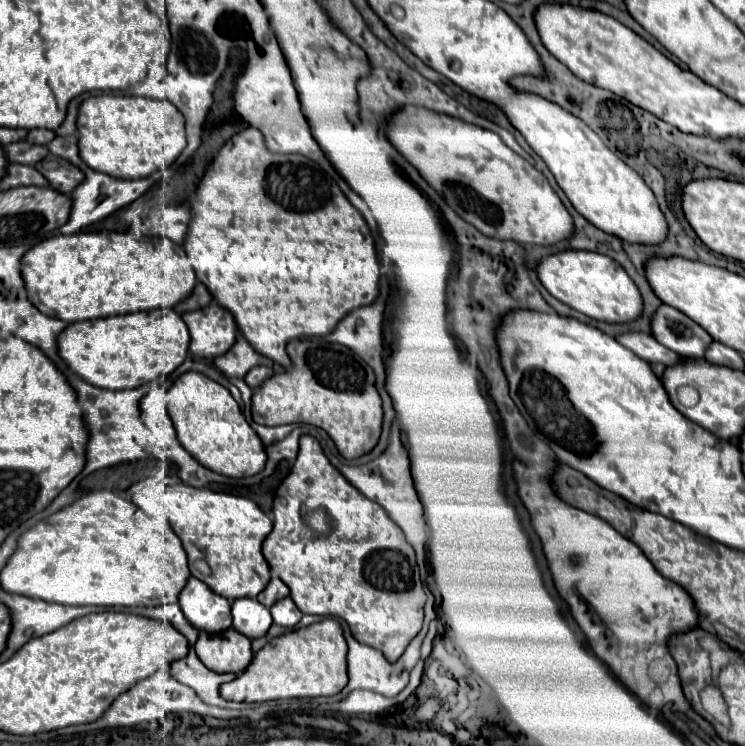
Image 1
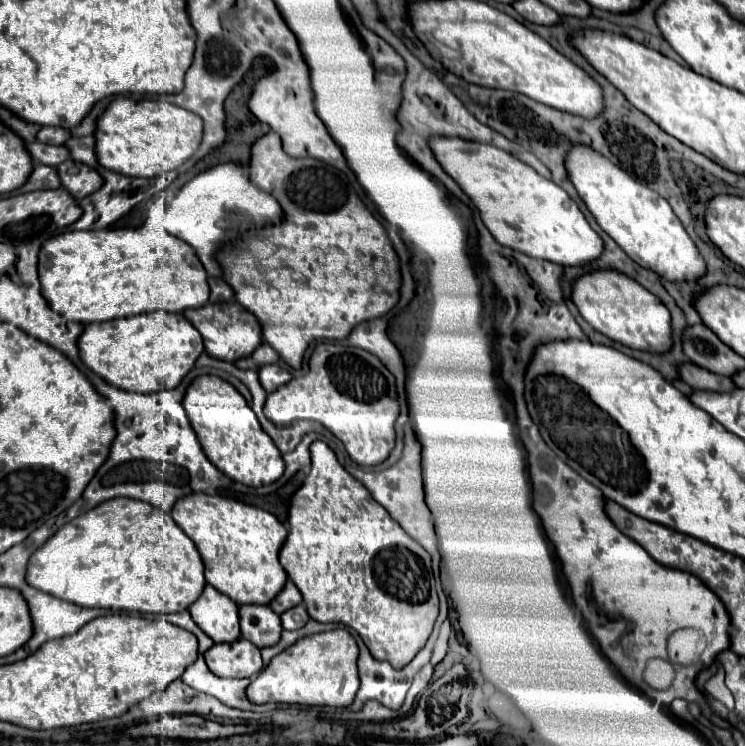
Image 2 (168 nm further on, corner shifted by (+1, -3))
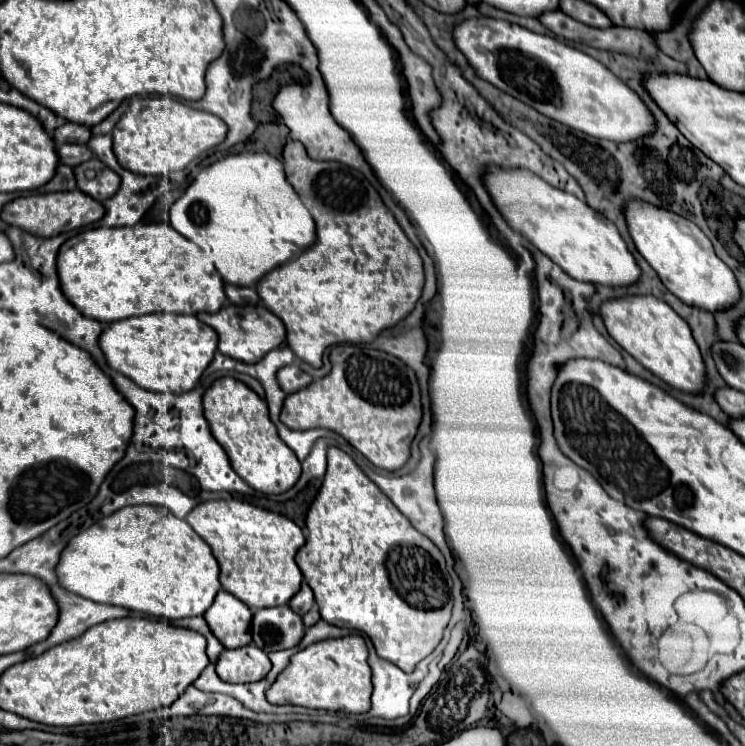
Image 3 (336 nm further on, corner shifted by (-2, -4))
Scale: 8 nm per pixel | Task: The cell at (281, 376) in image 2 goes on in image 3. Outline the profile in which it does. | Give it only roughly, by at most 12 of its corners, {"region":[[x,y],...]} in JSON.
{"region":[[298,366],[278,372],[278,382],[286,394],[302,390],[312,376]]}

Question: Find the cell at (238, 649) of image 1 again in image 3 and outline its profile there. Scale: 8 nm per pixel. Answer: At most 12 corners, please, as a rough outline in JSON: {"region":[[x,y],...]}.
{"region":[[256,644],[224,650],[224,682],[258,682],[272,662]]}

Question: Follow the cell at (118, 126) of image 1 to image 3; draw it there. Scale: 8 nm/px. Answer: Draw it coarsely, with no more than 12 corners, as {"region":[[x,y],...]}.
{"region":[[142,98],[112,136],[118,162],[168,174],[226,138],[214,114]]}

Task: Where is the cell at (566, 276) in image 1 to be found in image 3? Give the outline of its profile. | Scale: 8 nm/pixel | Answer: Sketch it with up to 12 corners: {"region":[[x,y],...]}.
{"region":[[654,296],[604,302],[610,336],[680,392],[708,378],[690,326]]}

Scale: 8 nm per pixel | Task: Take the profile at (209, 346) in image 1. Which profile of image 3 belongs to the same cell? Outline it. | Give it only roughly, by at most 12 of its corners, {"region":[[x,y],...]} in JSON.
{"region":[[226,304],[198,318],[218,332],[218,350],[260,362],[286,338],[262,304]]}

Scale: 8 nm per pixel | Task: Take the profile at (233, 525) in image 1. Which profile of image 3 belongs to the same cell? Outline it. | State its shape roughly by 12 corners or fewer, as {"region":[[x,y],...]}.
{"region":[[210,500],[186,522],[252,610],[288,604],[306,536],[290,518]]}

